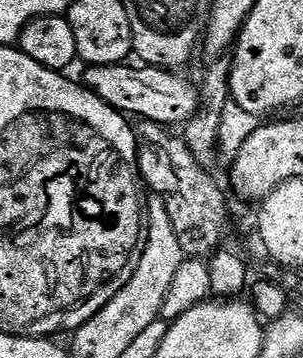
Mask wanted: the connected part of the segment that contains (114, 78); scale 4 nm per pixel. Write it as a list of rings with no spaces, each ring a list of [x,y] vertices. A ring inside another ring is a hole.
[[[131,64],[115,66],[88,66],[85,71],[84,86],[96,93],[108,107],[113,107],[126,117],[138,115],[138,120],[168,125],[184,125],[197,114],[200,88],[189,80],[164,68],[148,65],[131,67]]]

